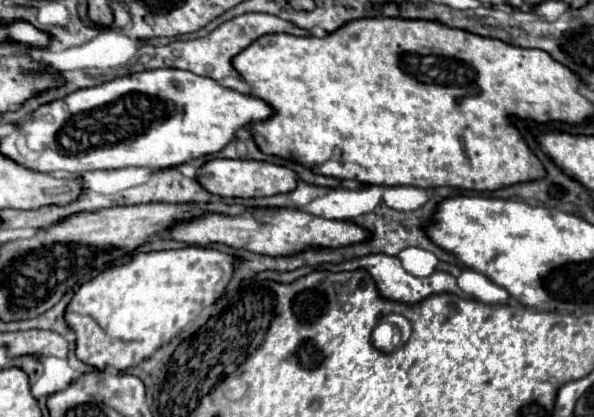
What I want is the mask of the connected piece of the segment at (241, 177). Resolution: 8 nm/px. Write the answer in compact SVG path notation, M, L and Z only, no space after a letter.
M210 159L198 173L196 181L212 195L220 197L266 197L276 193L288 193L296 187L296 173L288 167L266 163L266 161L248 161L248 159Z

